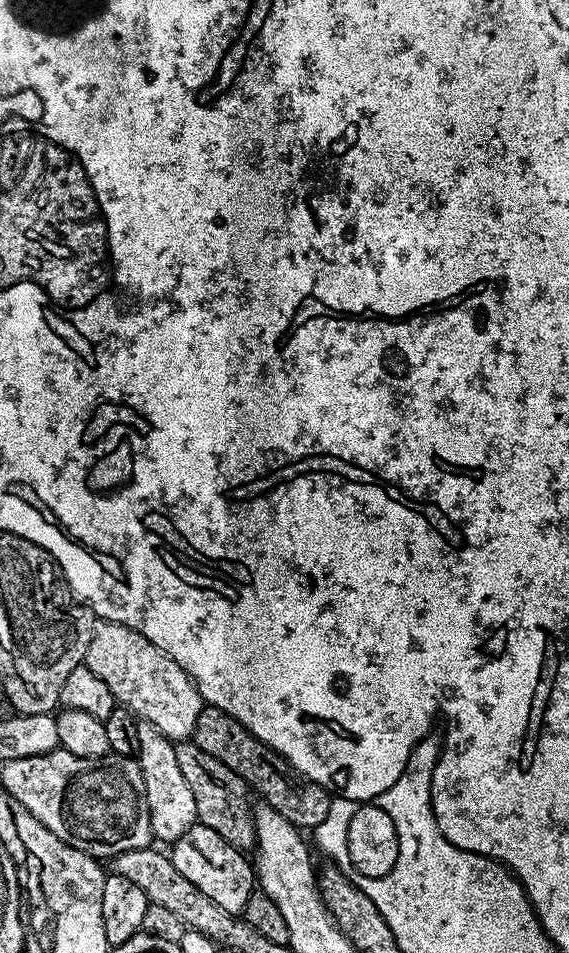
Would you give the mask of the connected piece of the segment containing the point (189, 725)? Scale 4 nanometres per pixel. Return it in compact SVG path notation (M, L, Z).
M100 620L94 626L90 650L86 650L83 664L110 686L110 694L114 694L117 705L129 708L140 720L162 730L167 740L184 742L191 737L198 714L206 707L205 702L186 670L182 670L170 654L158 650L150 638L125 624Z

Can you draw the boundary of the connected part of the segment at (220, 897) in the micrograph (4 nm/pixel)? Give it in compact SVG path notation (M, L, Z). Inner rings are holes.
M199 822L188 828L182 838L175 840L171 848L172 861L182 878L194 882L194 886L198 886L198 890L202 890L210 902L218 902L222 910L243 913L246 898L250 898L254 891L254 864L249 857L248 860L244 857L247 855L241 849L230 846L222 834L214 834L210 826Z

